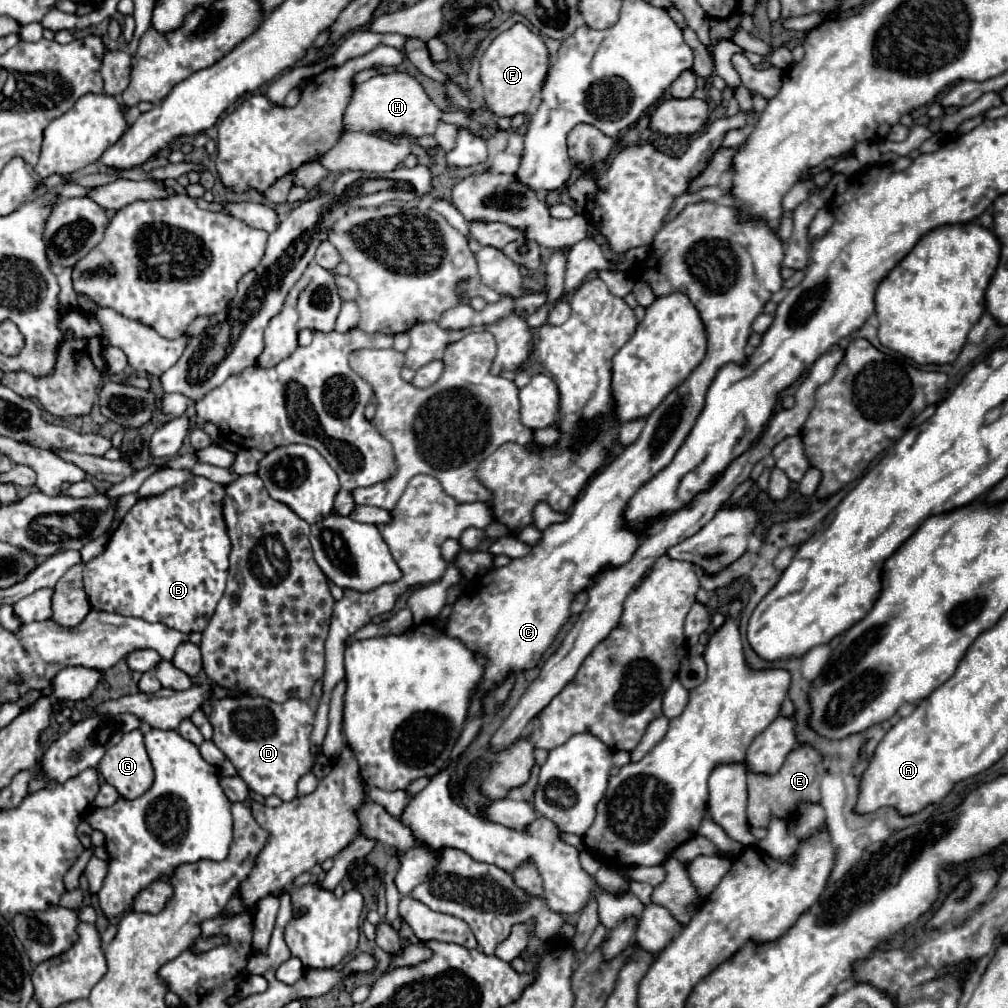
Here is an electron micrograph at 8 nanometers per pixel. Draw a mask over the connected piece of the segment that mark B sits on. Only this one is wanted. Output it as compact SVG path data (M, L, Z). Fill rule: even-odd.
M192 477L182 487L172 487L160 495L138 499L110 535L104 551L84 563L84 589L92 609L140 617L150 623L163 623L182 633L200 631L208 625L228 579L230 539L222 519L222 485L206 477Z

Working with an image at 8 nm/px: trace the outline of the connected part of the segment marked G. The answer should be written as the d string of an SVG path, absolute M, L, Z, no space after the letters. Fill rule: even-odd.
M134 729L126 733L118 745L110 747L102 757L98 771L126 799L146 793L154 781L154 769L144 749L142 731Z

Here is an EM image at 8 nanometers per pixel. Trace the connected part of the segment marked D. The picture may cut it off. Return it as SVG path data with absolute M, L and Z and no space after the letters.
M234 697L234 701L206 701L202 709L214 727L214 745L234 763L250 791L262 797L276 795L282 801L292 801L298 795L298 779L312 769L310 733L314 709L308 701L274 703L264 697Z

